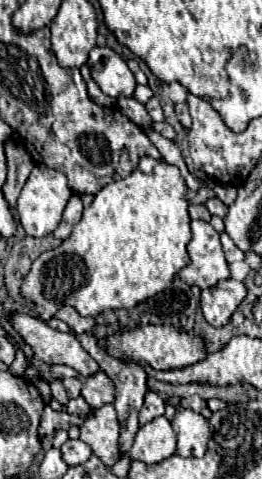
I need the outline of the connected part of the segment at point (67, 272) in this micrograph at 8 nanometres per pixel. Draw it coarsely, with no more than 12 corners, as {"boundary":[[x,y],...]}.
{"boundary":[[141,157],[21,295],[49,321],[131,309],[189,263],[187,185]]}

